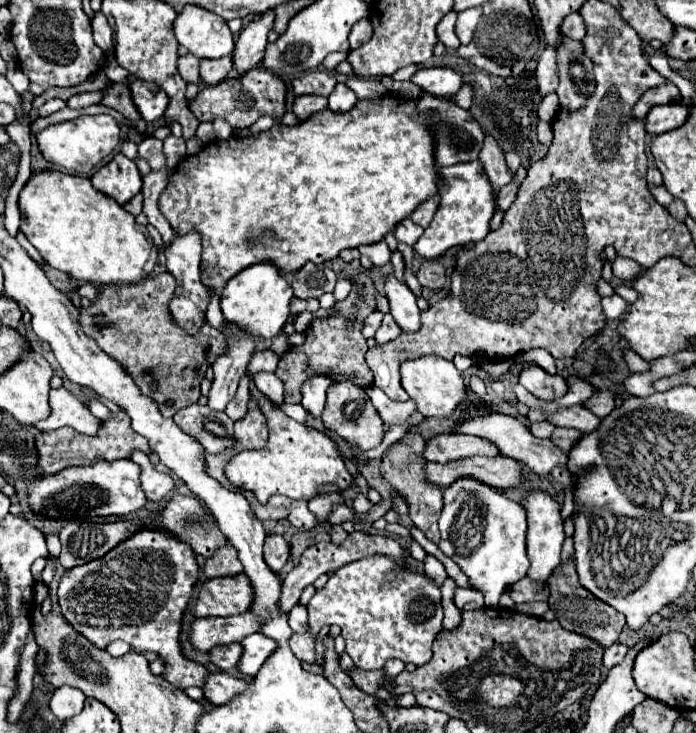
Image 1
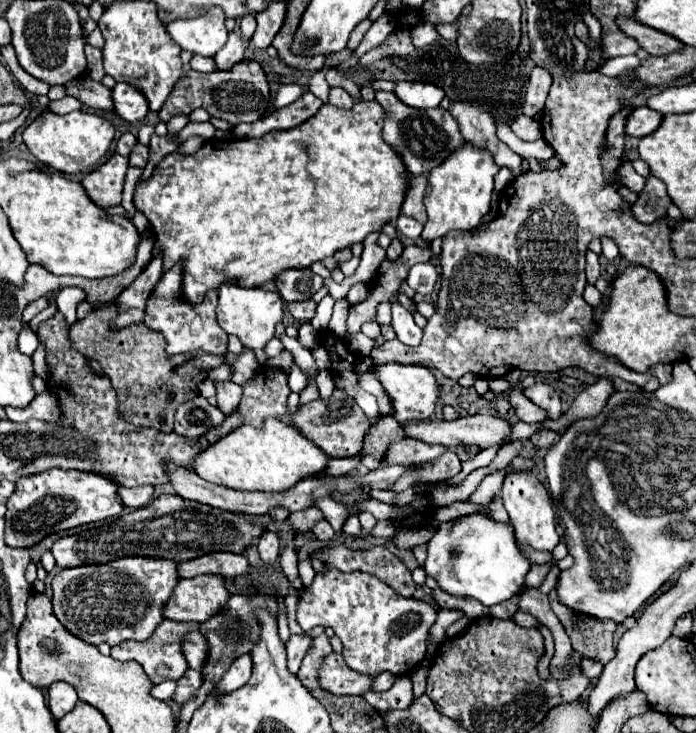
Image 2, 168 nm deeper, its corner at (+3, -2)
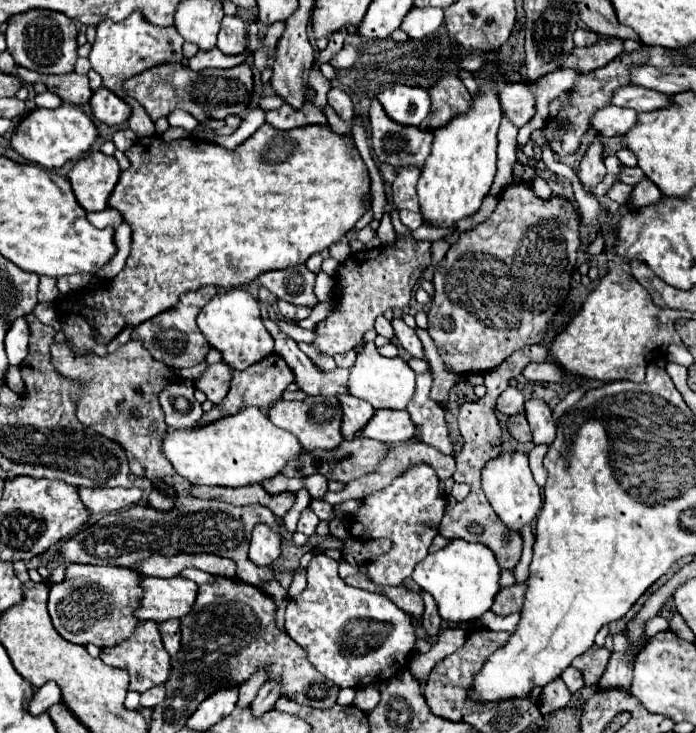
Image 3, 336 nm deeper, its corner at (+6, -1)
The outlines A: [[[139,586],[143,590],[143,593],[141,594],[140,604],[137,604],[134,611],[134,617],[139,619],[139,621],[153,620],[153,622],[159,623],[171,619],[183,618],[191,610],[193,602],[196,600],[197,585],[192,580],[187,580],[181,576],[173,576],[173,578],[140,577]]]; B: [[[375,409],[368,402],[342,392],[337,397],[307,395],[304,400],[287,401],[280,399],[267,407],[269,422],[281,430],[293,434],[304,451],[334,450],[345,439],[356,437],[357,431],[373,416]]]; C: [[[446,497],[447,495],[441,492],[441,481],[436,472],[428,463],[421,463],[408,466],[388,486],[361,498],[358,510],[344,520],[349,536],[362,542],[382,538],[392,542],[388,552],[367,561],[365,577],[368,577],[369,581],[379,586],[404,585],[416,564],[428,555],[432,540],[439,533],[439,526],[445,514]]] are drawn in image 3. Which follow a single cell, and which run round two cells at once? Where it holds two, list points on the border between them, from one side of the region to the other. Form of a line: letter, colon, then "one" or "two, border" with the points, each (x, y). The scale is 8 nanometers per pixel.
A: one
B: two, border (337, 397), (336, 400), (339, 403), (342, 414), (340, 418), (340, 433), (345, 438)
C: one

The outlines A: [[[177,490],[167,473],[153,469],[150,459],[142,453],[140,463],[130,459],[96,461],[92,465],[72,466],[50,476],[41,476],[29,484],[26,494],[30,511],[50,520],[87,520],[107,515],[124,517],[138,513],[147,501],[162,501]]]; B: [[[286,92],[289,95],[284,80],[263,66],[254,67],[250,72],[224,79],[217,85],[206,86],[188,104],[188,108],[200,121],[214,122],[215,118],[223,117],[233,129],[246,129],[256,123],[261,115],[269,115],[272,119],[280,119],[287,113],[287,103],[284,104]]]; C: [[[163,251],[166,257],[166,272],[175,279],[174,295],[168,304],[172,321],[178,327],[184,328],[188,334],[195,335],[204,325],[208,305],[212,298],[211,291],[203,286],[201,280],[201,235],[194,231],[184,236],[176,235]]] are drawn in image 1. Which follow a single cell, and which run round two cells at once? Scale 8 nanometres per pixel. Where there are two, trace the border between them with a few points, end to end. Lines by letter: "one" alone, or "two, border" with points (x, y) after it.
A: two, border (138, 464), (140, 468), (139, 482), (147, 500)
B: one
C: one

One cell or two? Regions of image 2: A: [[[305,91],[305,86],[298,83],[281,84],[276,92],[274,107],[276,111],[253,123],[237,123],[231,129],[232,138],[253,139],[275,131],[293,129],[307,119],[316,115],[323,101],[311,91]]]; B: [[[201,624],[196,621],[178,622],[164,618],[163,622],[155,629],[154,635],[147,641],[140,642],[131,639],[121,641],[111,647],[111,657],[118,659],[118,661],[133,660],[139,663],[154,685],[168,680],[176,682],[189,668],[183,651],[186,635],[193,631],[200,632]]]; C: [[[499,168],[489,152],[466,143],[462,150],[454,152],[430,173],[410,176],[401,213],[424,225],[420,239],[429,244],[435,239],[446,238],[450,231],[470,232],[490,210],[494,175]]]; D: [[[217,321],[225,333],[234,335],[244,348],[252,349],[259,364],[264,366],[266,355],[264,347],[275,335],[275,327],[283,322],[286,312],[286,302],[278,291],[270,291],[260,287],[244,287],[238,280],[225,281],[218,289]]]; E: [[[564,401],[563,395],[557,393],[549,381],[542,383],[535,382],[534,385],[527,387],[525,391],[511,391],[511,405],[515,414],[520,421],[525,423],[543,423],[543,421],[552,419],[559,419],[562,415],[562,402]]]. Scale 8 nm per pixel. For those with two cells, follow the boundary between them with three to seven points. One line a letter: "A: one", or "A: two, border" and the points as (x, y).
A: two, border (304, 94), (290, 102), (276, 109)
B: one
C: two, border (428, 174), (423, 198), (427, 216), (424, 224)
D: one
E: two, border (522, 393), (540, 406), (547, 413), (548, 418)

